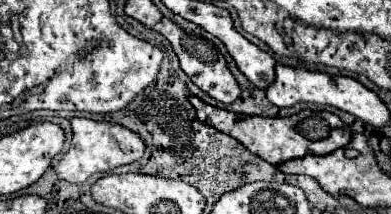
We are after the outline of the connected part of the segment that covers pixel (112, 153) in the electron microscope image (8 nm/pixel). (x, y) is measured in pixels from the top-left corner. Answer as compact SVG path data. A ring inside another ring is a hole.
M71 119L71 129L73 129L71 149L55 165L55 171L59 173L59 177L69 183L81 185L95 173L107 173L115 167L133 163L143 157L143 151L145 151L143 139L137 133L133 133L121 125L93 121L93 119Z

